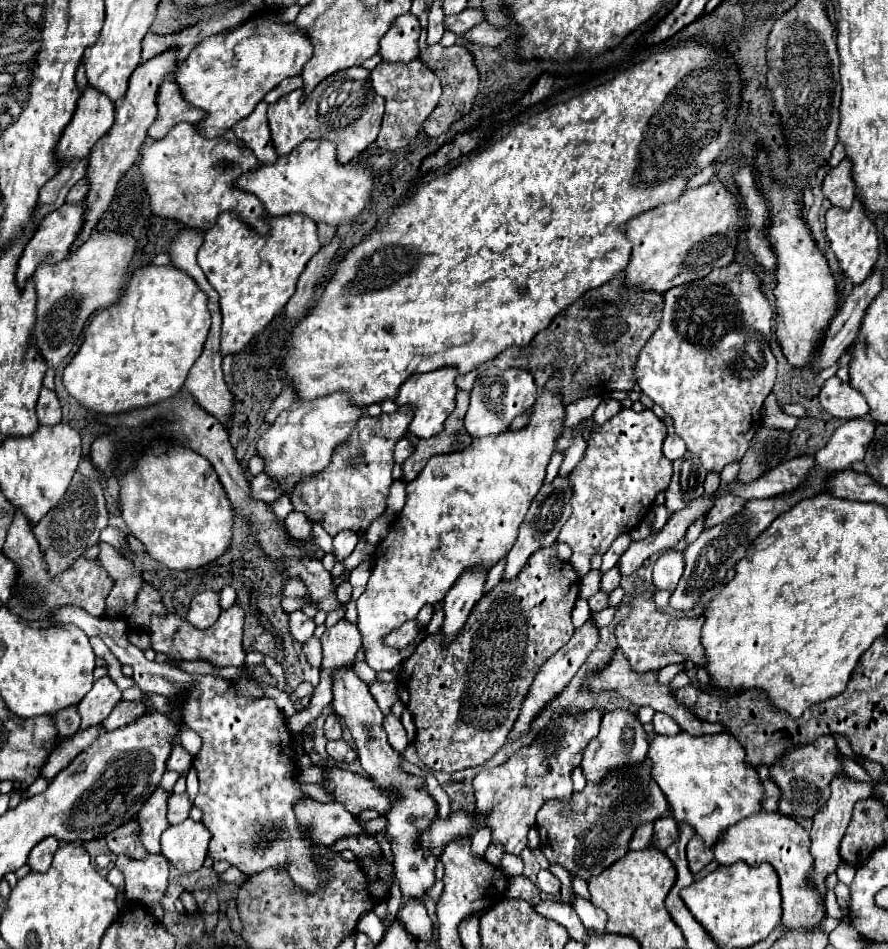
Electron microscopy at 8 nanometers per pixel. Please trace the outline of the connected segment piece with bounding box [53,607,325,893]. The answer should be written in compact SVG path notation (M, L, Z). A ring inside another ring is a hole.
M59 607L53 617L57 623L75 623L89 637L99 635L121 665L133 667L133 679L141 691L181 697L183 721L203 737L203 747L193 759L199 775L195 807L203 811L201 823L211 833L209 855L215 861L229 861L245 875L257 875L263 869L283 865L301 889L317 891L325 873L313 861L311 841L295 825L293 805L303 793L295 777L293 737L275 701L269 697L241 697L231 681L213 675L191 675L167 663L147 661L143 651L129 643L123 619L97 619L79 607Z

